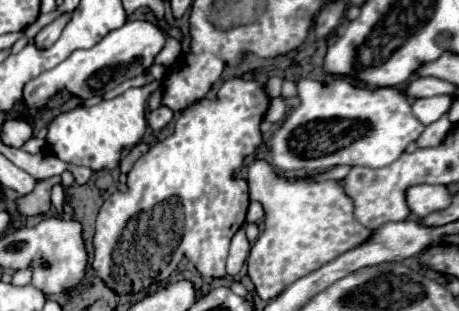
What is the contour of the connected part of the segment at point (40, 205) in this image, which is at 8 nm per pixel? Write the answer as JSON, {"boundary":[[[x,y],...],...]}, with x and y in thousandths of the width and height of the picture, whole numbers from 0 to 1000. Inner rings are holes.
{"boundary":[[[126,566],[122,572],[105,572],[96,585],[83,585],[74,617],[65,617],[61,630],[48,630],[35,650],[39,656],[39,682],[57,688],[57,695],[87,695],[87,688],[105,682],[105,669],[109,669],[109,605],[122,585],[131,585]]]}

